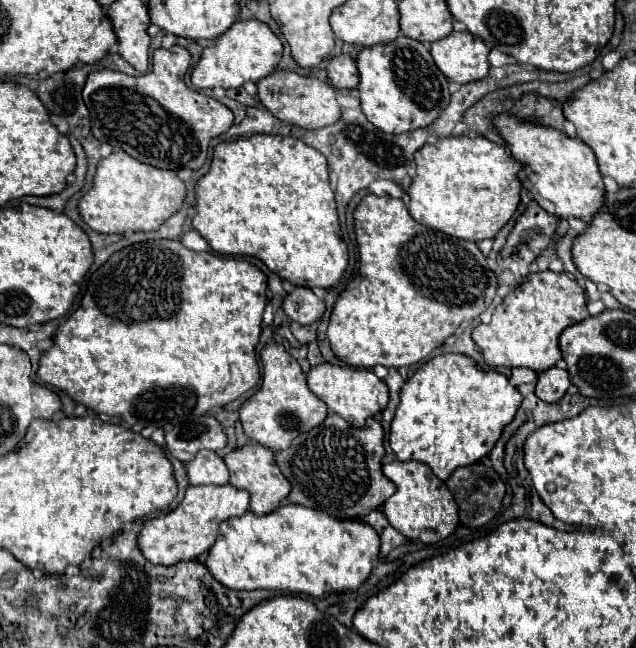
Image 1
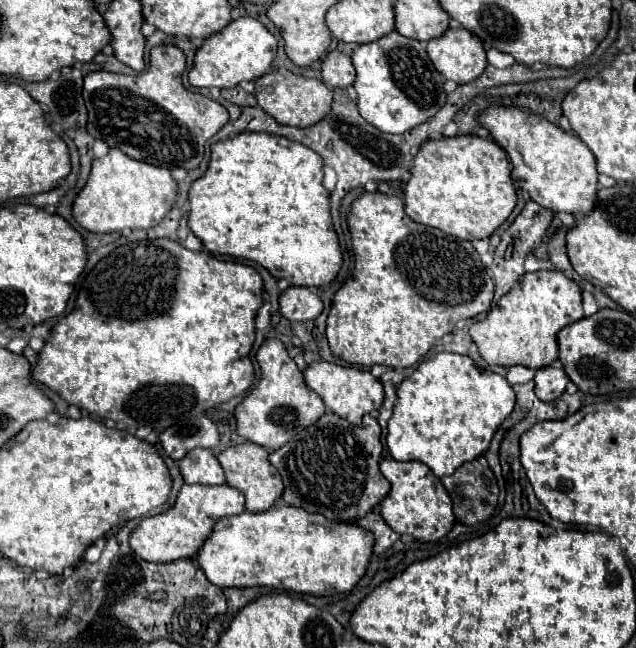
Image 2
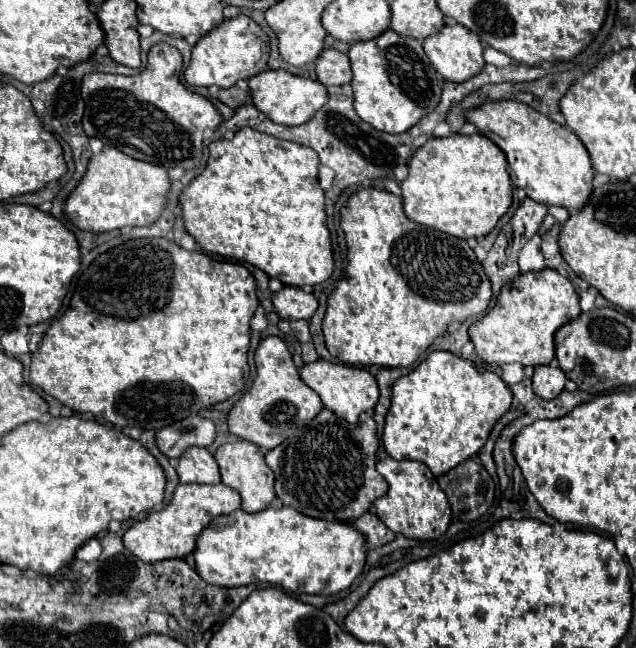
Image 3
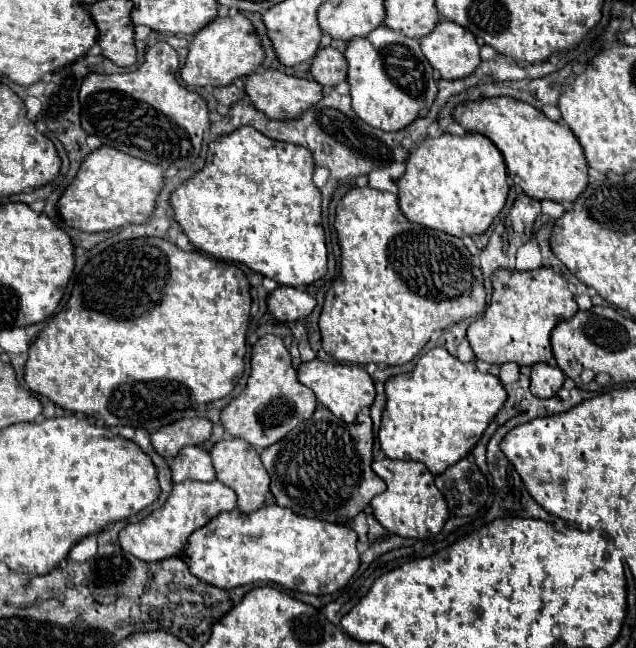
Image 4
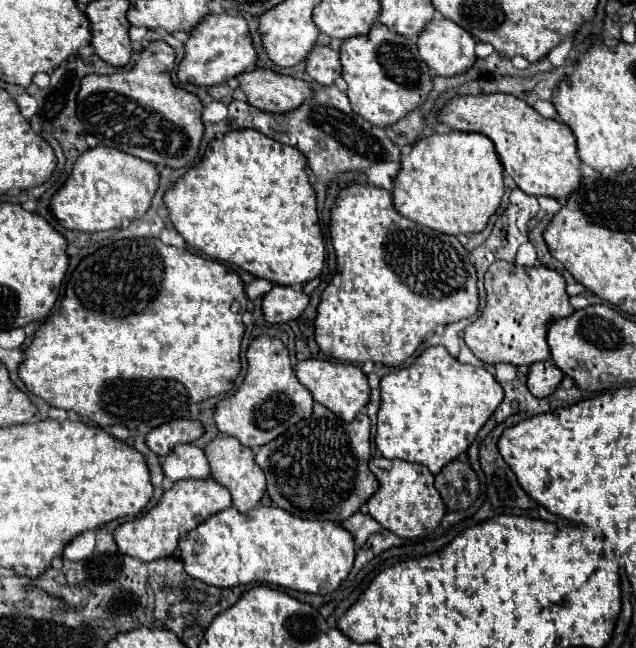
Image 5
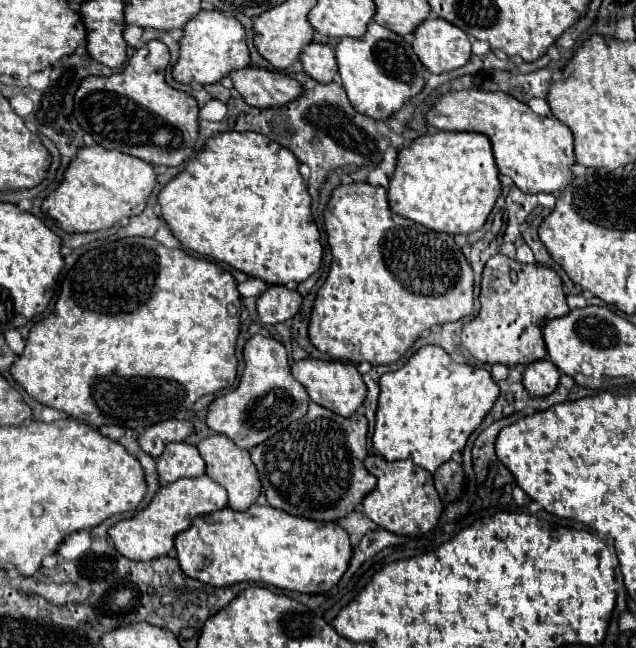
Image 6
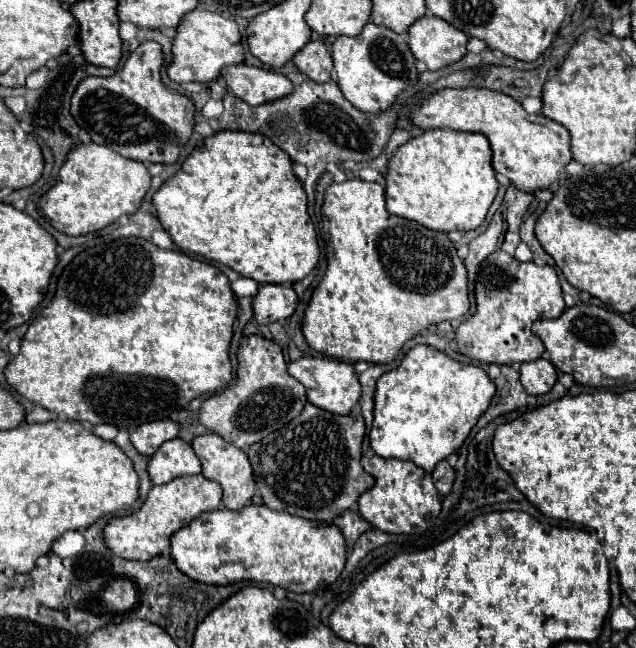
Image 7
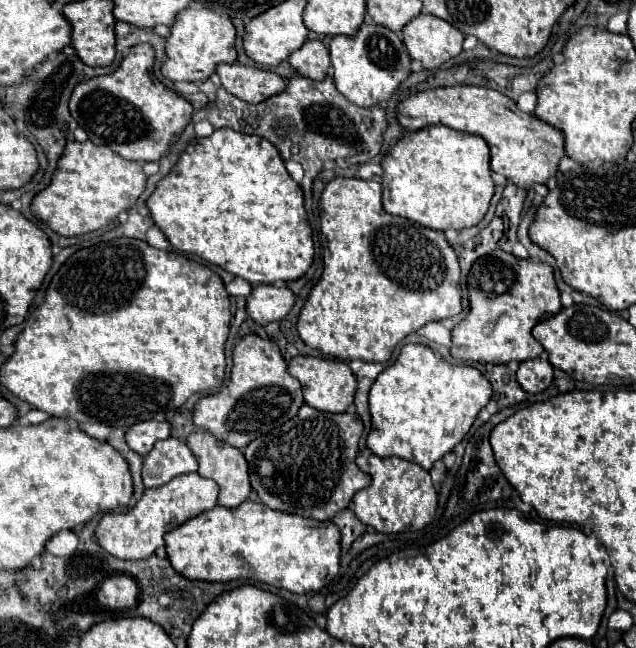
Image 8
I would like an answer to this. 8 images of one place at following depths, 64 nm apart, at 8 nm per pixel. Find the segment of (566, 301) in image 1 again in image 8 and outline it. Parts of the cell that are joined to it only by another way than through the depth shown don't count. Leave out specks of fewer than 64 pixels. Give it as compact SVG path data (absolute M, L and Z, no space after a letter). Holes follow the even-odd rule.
M494 250L492 254L476 260L472 266L472 272L468 276L468 296L470 296L470 314L458 322L452 330L452 356L466 362L492 362L492 364L508 364L512 360L524 362L538 358L544 348L536 338L532 336L532 326L536 320L544 320L548 316L554 316L562 310L560 292L554 280L554 270L550 264L544 262L532 262L532 260L520 260L504 250Z

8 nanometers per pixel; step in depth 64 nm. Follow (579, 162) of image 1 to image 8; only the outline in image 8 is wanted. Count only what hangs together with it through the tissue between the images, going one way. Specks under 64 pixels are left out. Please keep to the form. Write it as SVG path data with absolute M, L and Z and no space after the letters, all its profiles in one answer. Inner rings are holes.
M446 86L424 90L406 98L398 106L398 122L406 130L422 130L426 126L448 126L452 130L478 134L490 146L490 166L520 188L546 184L558 172L560 160L566 156L564 136L558 128L538 120L534 114L518 110L516 102L502 92L480 86Z

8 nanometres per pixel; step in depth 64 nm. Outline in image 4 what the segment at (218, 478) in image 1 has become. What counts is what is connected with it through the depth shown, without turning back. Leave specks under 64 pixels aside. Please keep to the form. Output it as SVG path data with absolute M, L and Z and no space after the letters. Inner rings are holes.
M186 446L172 462L172 480L198 480L198 482L212 482L216 480L216 470L212 466L210 454L200 446Z

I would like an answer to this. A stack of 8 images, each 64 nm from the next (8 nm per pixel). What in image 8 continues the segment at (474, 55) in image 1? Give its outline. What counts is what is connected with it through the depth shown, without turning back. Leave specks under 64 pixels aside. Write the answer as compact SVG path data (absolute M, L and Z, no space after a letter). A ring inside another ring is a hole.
M420 14L402 30L404 46L426 70L438 70L440 64L462 52L464 34L446 20L432 14Z

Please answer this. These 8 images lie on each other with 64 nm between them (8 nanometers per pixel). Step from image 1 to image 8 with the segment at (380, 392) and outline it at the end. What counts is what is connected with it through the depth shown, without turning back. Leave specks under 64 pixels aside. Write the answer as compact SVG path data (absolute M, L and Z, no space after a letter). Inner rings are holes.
M296 356L288 362L288 372L300 380L304 390L304 400L318 410L324 412L346 412L356 396L356 376L350 366L342 360L334 358L318 358L318 356Z

